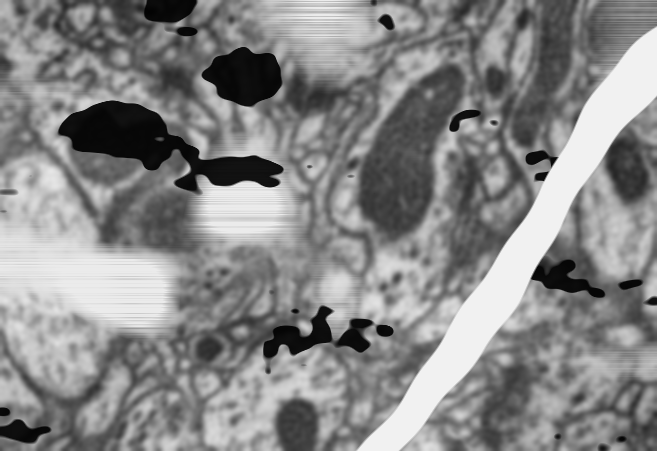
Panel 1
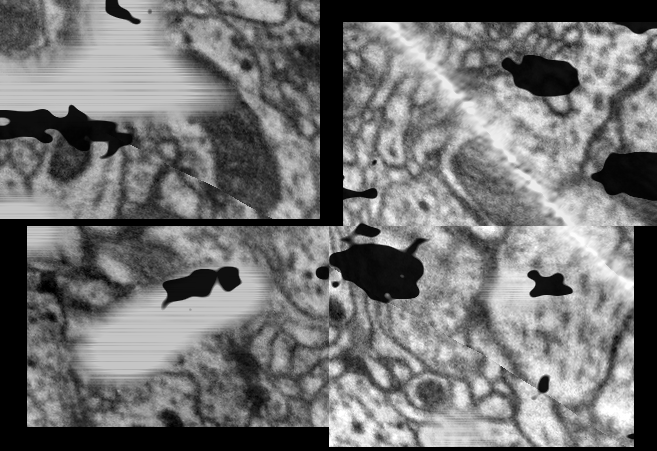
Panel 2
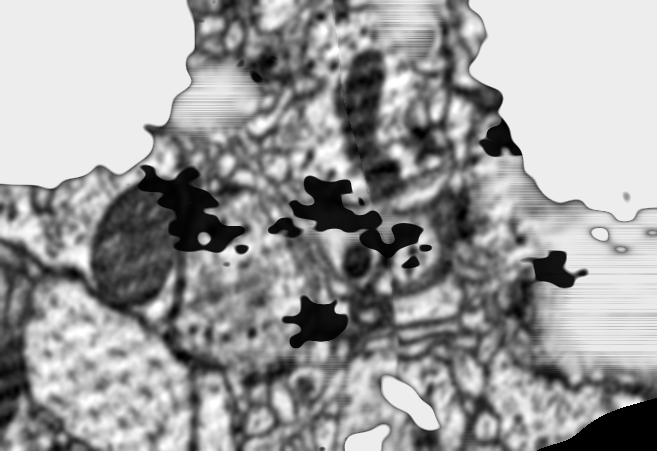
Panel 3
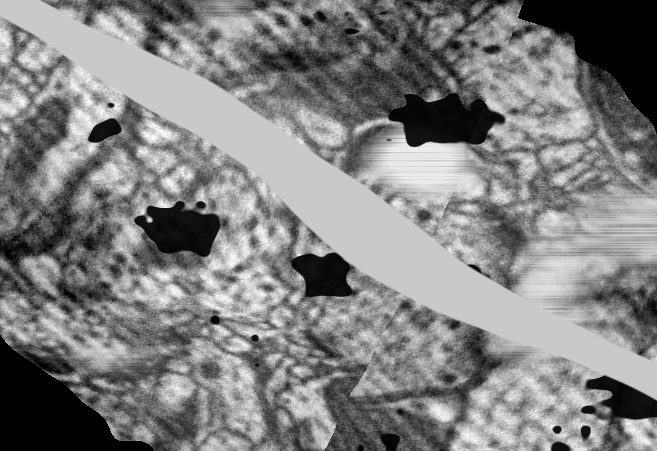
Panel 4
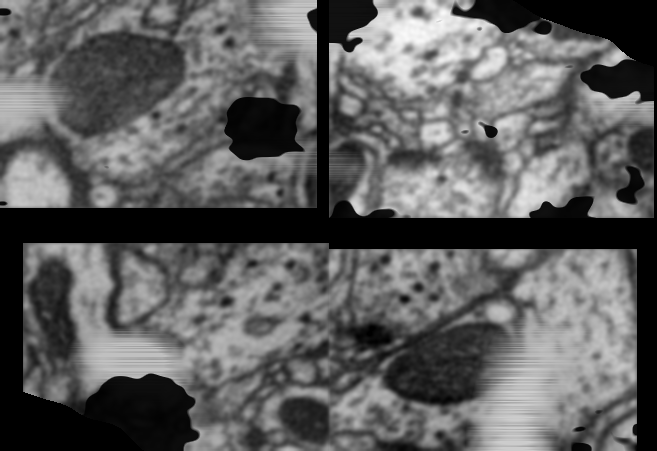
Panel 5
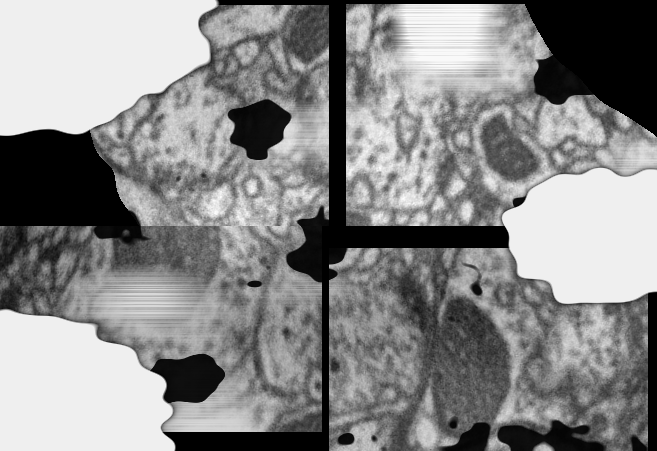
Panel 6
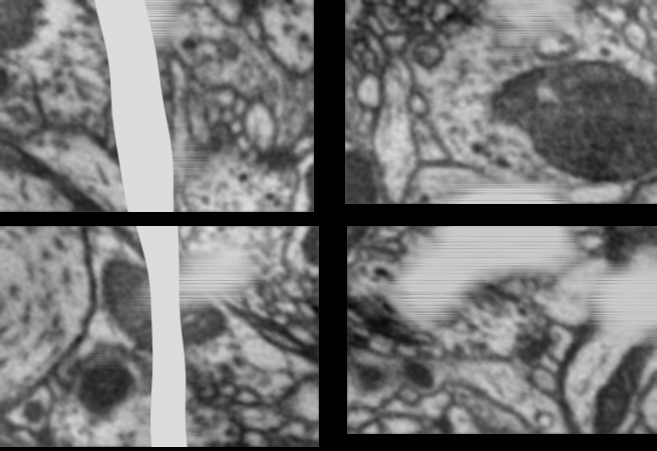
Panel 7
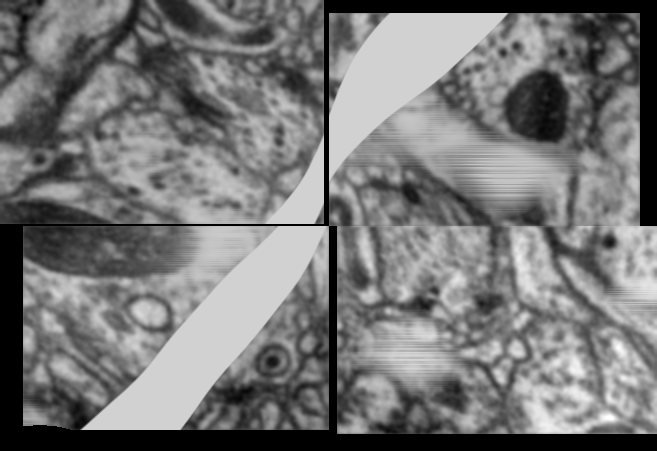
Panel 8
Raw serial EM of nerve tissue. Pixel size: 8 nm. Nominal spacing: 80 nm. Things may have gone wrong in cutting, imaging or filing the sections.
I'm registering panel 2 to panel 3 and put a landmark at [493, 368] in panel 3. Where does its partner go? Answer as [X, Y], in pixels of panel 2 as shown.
[303, 413]

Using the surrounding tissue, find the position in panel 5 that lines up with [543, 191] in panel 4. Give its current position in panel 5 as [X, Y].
[493, 102]

